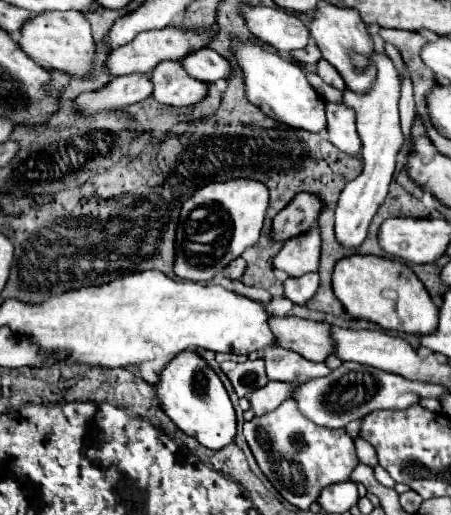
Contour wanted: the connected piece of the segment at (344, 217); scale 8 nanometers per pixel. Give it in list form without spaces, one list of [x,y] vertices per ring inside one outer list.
[[[374,54],[372,62],[376,66],[376,80],[366,94],[354,94],[352,90],[344,90],[344,102],[356,110],[356,130],[362,140],[362,156],[364,170],[358,178],[348,182],[338,198],[336,206],[336,242],[344,248],[356,250],[368,232],[370,220],[374,218],[378,206],[384,202],[388,194],[388,186],[392,182],[392,174],[396,168],[396,150],[404,144],[400,118],[398,118],[398,98],[400,98],[400,80],[392,60],[386,54]]]

